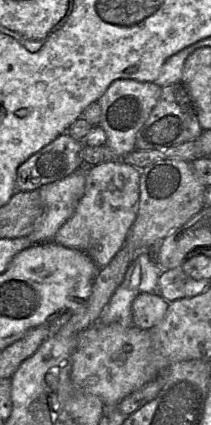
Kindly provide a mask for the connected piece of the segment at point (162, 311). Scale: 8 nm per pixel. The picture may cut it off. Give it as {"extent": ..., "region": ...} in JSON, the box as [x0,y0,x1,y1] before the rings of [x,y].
{"extent":[132,292,169,329],"region":[[[158,292],[140,293],[132,304],[132,323],[142,329],[150,329],[166,315],[169,302]]]}

